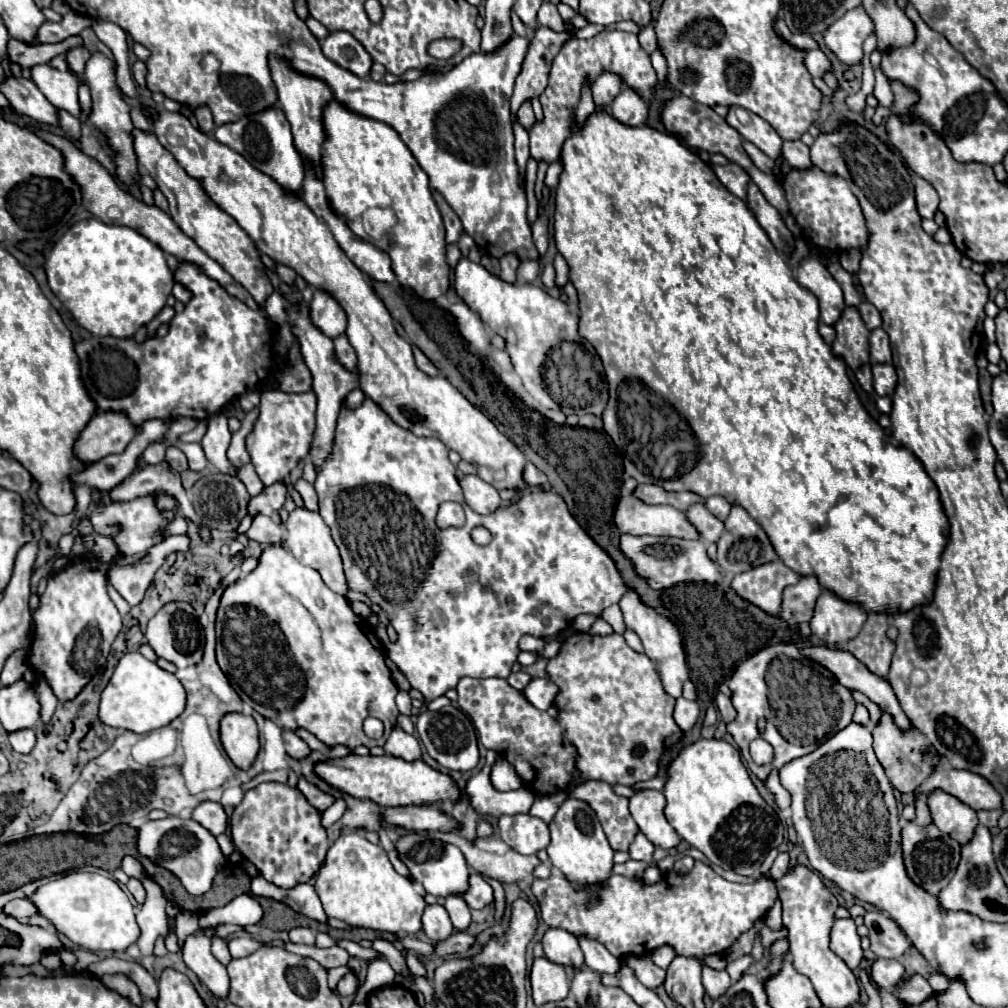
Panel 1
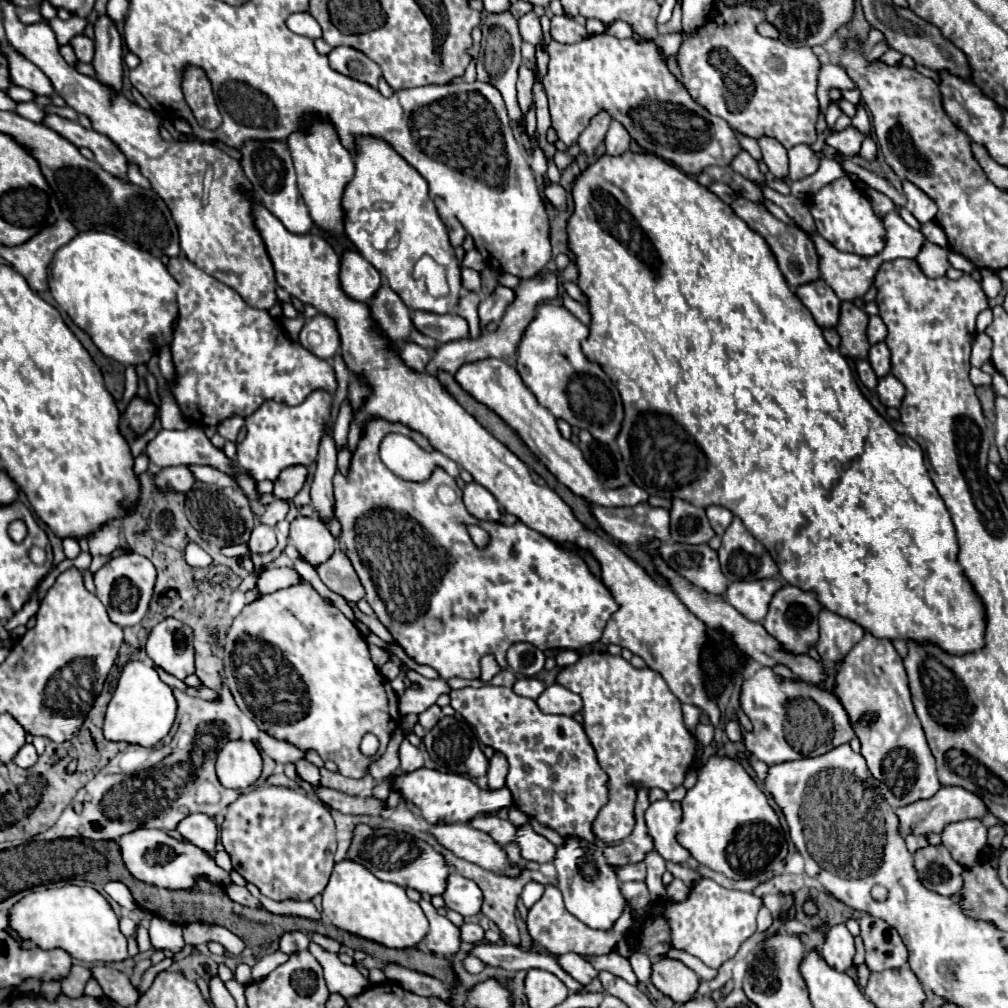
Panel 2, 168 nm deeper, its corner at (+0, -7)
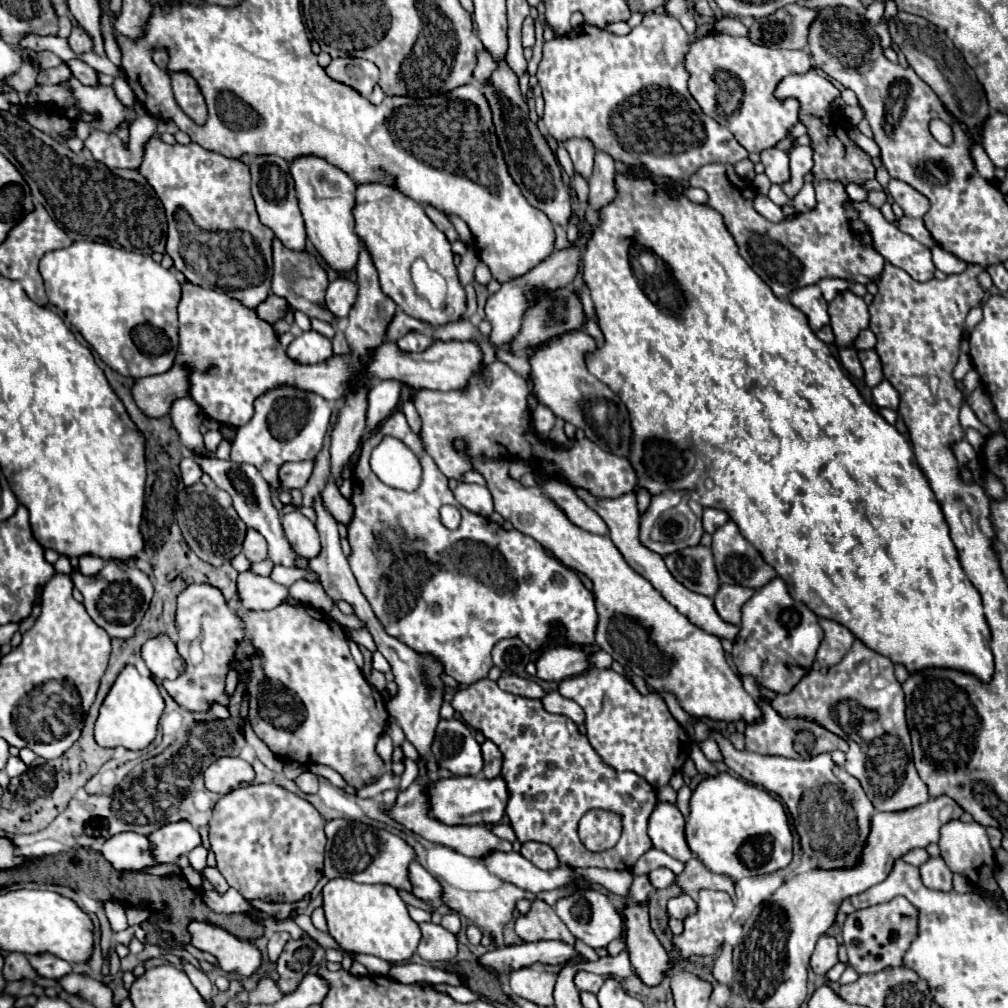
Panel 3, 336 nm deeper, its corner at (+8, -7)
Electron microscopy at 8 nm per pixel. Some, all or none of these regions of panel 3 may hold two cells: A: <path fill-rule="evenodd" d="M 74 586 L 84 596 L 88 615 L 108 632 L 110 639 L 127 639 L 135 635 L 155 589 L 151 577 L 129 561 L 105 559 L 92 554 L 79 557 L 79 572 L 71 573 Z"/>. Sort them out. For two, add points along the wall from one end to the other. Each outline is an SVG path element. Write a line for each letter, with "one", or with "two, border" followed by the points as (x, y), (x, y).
A: two, border (105, 561), (103, 566), (94, 574), (86, 575), (79, 572)

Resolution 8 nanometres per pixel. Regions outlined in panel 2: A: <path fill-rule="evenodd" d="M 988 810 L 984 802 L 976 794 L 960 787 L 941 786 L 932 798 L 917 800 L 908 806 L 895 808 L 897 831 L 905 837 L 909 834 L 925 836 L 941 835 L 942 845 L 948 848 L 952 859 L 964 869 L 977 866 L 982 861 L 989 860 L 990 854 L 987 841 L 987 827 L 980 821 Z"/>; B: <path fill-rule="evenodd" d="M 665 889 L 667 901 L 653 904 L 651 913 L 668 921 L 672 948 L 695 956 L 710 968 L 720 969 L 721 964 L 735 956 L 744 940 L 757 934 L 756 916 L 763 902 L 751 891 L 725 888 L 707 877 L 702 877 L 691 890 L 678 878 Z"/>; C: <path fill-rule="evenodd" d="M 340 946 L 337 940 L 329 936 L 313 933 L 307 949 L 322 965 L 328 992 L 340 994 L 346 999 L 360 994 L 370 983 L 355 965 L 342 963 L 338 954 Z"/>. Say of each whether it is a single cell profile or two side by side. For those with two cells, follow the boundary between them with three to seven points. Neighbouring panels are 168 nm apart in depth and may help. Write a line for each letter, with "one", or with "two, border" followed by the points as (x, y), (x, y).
A: two, border (979, 820), (977, 818), (966, 818), (952, 822), (941, 834)
B: two, border (691, 890), (681, 901), (667, 901)
C: two, border (310, 937), (315, 943), (328, 951), (337, 953)

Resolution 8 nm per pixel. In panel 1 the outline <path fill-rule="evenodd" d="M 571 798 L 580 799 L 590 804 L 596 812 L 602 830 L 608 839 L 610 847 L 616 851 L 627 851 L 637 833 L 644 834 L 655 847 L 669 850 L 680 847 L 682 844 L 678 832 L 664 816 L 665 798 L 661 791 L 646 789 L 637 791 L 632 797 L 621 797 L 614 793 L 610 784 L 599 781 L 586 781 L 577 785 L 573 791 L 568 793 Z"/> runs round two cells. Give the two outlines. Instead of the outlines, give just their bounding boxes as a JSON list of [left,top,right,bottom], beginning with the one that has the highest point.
[[568,781,639,851],[629,789,682,850]]

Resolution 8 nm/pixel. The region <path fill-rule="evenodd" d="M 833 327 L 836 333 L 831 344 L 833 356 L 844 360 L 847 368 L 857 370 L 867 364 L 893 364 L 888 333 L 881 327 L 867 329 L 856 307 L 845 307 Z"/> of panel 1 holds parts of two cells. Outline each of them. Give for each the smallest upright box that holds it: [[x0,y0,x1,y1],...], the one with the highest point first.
[[831,307,870,370],[869,327,893,364]]

